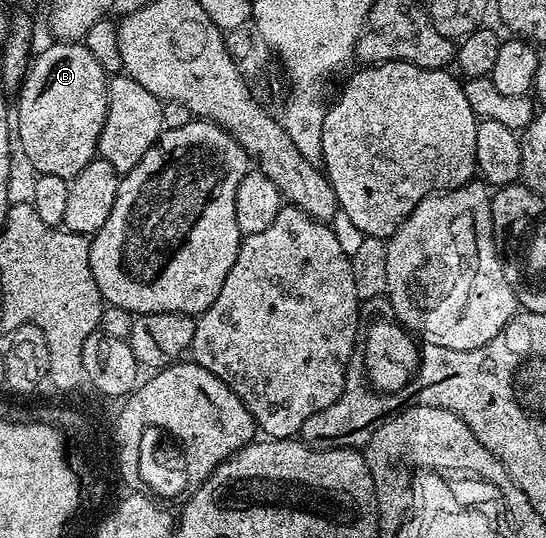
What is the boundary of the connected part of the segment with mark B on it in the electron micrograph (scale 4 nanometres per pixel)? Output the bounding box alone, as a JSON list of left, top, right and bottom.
[16,41,108,178]

